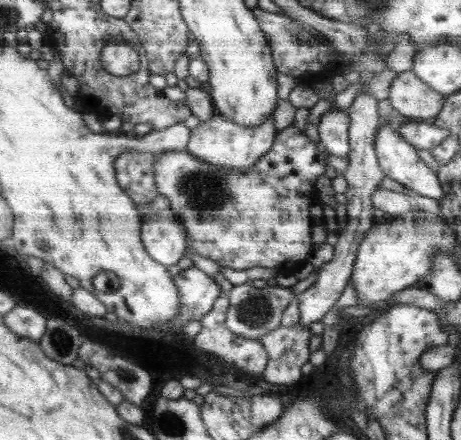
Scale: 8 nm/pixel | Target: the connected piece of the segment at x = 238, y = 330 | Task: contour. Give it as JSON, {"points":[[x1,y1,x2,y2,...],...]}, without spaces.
{"points":[[251,282,233,285,233,288,231,288,228,293,230,303,227,309,225,326,227,326,233,334,244,336,248,339,260,340,260,338,268,332,279,328,283,310,285,310,289,302,293,300,294,296,295,294,291,292,291,288,268,286,255,288]]}

